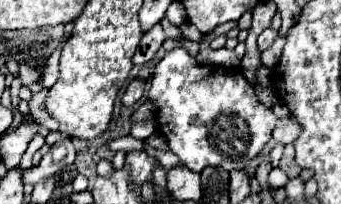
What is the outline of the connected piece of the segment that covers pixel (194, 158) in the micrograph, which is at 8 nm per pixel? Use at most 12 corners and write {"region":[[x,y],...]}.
{"region":[[173,49],[147,99],[191,171],[247,167],[277,123],[241,69]]}

